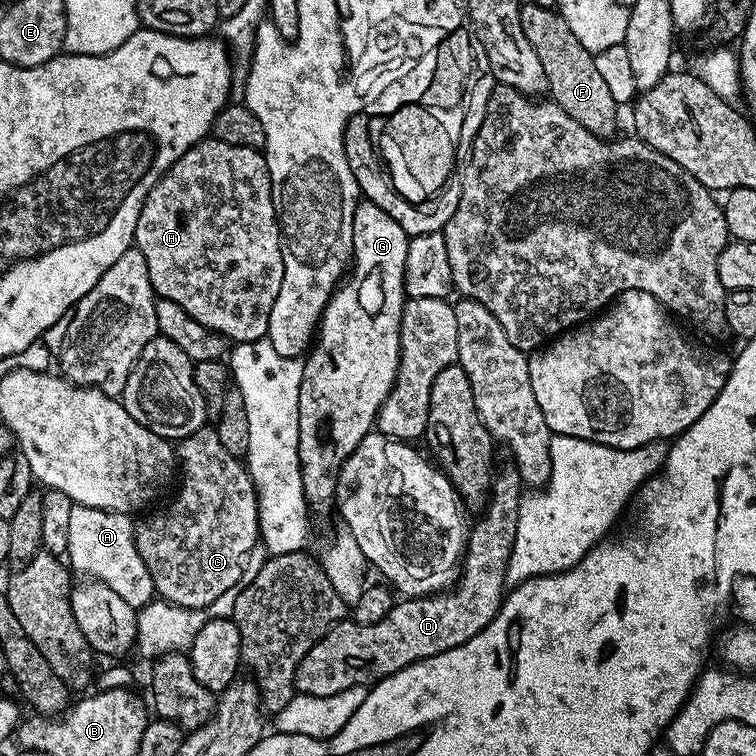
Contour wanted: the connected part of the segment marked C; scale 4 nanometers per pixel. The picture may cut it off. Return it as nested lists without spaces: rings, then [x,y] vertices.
[[[212,426],[199,428],[185,440],[179,441],[178,466],[182,476],[184,472],[185,480],[181,482],[176,497],[169,502],[168,508],[135,525],[136,545],[138,554],[142,554],[142,562],[146,562],[150,570],[150,578],[154,578],[156,596],[161,601],[174,606],[207,610],[212,602],[225,599],[244,580],[244,568],[248,565],[250,554],[258,547],[257,491],[247,467],[237,457],[231,456],[226,446],[222,446]]]

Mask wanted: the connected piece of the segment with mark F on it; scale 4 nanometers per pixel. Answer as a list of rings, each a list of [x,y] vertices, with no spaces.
[[[524,2],[520,5],[520,21],[522,34],[526,34],[530,46],[534,46],[534,54],[538,54],[538,62],[542,62],[548,83],[546,92],[551,103],[566,110],[566,114],[570,114],[578,126],[586,126],[586,130],[595,136],[615,137],[618,106],[610,95],[602,73],[598,71],[595,55],[586,50],[578,38],[574,38],[574,30],[566,26],[566,18],[562,18],[556,8]]]

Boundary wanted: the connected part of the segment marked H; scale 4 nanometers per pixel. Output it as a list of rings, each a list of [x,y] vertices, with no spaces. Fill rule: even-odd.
[[[205,138],[186,150],[144,200],[134,246],[146,258],[152,289],[159,299],[178,302],[190,318],[229,342],[267,337],[270,310],[282,290],[284,245],[272,201],[270,170],[261,149]]]

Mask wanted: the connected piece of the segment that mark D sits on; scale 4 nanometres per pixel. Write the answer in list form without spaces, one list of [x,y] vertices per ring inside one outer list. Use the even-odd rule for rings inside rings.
[[[500,450],[495,453],[495,463],[499,465],[495,469],[492,478],[492,487],[488,494],[488,503],[484,505],[482,511],[479,513],[480,521],[476,525],[471,525],[470,531],[466,536],[466,547],[462,557],[462,571],[459,573],[458,579],[455,581],[454,586],[449,587],[447,590],[437,592],[430,596],[418,596],[415,598],[404,598],[396,602],[388,614],[380,622],[374,622],[372,625],[357,624],[352,618],[345,618],[339,624],[335,624],[322,639],[314,642],[314,646],[310,646],[310,650],[306,654],[306,658],[302,658],[302,662],[298,662],[296,667],[296,686],[295,691],[302,696],[329,696],[330,694],[338,694],[338,690],[350,690],[350,686],[371,686],[376,684],[379,680],[385,680],[388,676],[393,676],[398,670],[402,670],[406,666],[410,666],[419,660],[425,660],[431,656],[442,654],[446,650],[454,650],[454,646],[462,646],[462,642],[466,642],[470,638],[474,638],[474,634],[478,634],[483,630],[488,623],[498,614],[500,603],[504,600],[506,595],[506,581],[504,578],[504,571],[508,568],[508,559],[512,553],[514,546],[514,534],[516,533],[516,526],[518,524],[518,510],[520,509],[520,502],[522,499],[522,481],[520,479],[520,472],[515,464],[509,462],[510,457],[507,451]]]

